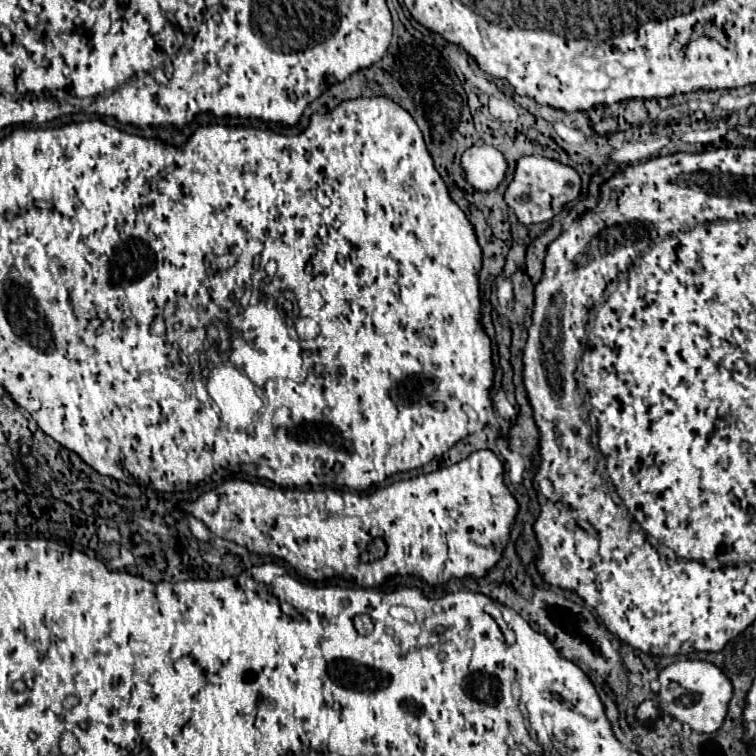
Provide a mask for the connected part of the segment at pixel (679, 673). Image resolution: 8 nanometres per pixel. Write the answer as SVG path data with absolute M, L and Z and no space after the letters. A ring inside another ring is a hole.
M681 660L673 662L659 672L661 688L657 692L657 704L663 704L661 718L671 716L677 718L681 724L689 724L691 730L709 734L715 732L727 714L727 704L733 694L733 686L727 676L713 664L703 660ZM665 698L671 698L665 702Z

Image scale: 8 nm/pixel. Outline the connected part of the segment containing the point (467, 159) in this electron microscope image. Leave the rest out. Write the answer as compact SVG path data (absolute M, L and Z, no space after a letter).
M471 146L461 156L465 180L479 192L495 190L505 178L507 162L493 146Z

